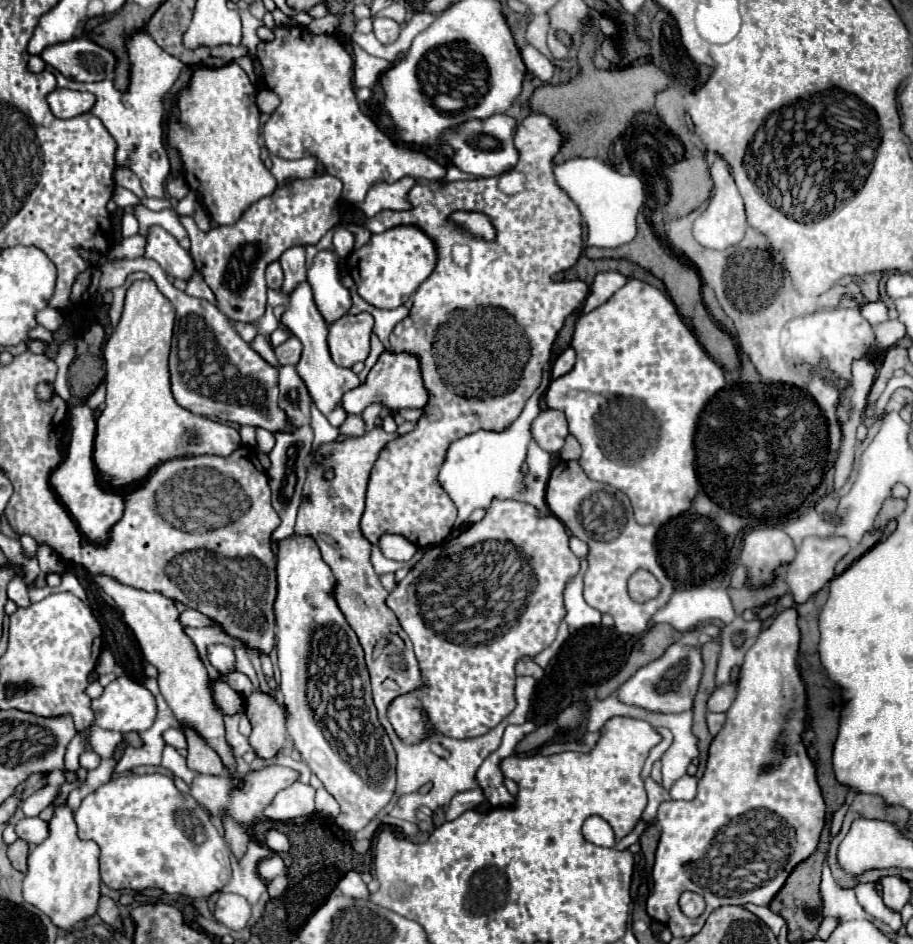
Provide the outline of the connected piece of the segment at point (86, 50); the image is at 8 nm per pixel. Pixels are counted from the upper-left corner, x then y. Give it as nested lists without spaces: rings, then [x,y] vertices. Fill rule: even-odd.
[[[85,36],[49,46],[41,58],[71,80],[101,82],[115,78],[117,60],[113,52]]]

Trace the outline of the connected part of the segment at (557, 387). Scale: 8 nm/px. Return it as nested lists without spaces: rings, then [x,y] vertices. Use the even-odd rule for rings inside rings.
[[[629,279],[629,282],[617,290],[613,294],[611,300],[607,300],[603,306],[595,308],[593,312],[585,314],[579,318],[577,322],[577,328],[575,328],[575,334],[573,334],[573,342],[571,342],[575,354],[577,354],[577,362],[575,362],[575,368],[553,380],[549,390],[547,390],[547,396],[545,396],[545,402],[549,408],[555,408],[555,410],[563,410],[565,416],[567,416],[567,422],[569,422],[569,432],[579,440],[581,448],[583,448],[583,454],[579,458],[579,464],[581,468],[585,470],[585,474],[591,478],[591,480],[597,480],[597,482],[603,482],[603,484],[609,484],[621,492],[625,492],[633,504],[633,510],[635,510],[635,520],[639,524],[655,524],[655,526],[661,526],[665,524],[667,520],[671,518],[677,518],[679,514],[683,514],[685,510],[691,508],[691,502],[699,490],[699,482],[697,482],[697,472],[695,472],[695,448],[693,448],[693,438],[695,438],[695,428],[697,428],[697,420],[699,420],[699,414],[701,410],[705,408],[705,404],[719,392],[725,388],[725,374],[723,374],[723,368],[703,350],[703,346],[697,342],[697,338],[693,336],[693,332],[687,328],[687,324],[681,320],[675,304],[657,288],[645,284],[645,282],[639,282],[637,279]]]

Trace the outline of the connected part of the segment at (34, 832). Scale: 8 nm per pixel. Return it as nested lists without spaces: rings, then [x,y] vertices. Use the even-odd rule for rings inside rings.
[[[21,818],[15,824],[15,832],[21,840],[25,840],[29,844],[41,844],[49,834],[47,822],[43,822],[41,818]]]

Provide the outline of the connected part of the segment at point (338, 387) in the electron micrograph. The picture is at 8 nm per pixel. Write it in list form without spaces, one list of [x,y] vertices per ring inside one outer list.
[[[307,282],[299,284],[299,286],[295,288],[295,292],[291,294],[291,298],[289,298],[289,308],[287,308],[287,312],[283,314],[281,322],[283,322],[283,324],[301,340],[301,344],[303,344],[303,356],[301,356],[301,360],[299,360],[299,364],[297,364],[297,372],[299,372],[301,380],[305,382],[305,386],[307,386],[307,390],[309,390],[313,402],[315,402],[315,406],[325,414],[325,418],[329,420],[331,426],[335,426],[335,428],[341,426],[343,420],[347,418],[347,414],[345,414],[345,410],[343,410],[343,406],[341,406],[341,396],[343,396],[343,392],[357,388],[361,382],[359,382],[359,378],[357,378],[357,374],[355,374],[353,370],[341,368],[341,366],[337,366],[337,364],[331,360],[329,346],[327,346],[327,332],[329,332],[329,330],[327,330],[325,320],[321,320],[321,314],[317,312],[317,306],[313,304],[313,292],[311,292],[311,288],[309,288]]]

